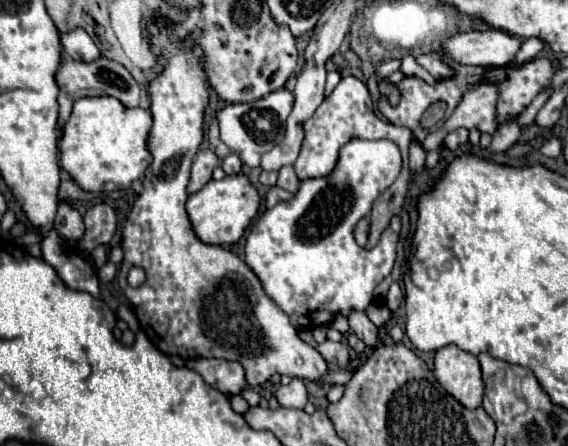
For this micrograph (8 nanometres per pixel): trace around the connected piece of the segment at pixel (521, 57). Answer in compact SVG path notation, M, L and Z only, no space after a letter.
M532 37L532 39L526 39L524 41L524 45L522 45L522 49L518 51L518 55L514 57L514 65L522 65L522 63L526 63L526 61L532 61L536 55L538 55L538 51L544 47L544 43L542 43L542 39L536 39L536 37Z

